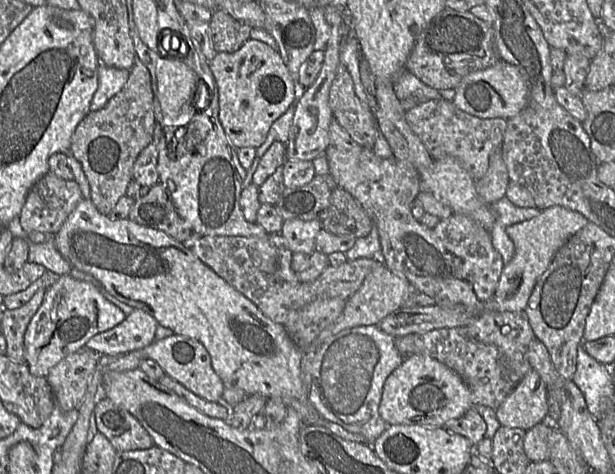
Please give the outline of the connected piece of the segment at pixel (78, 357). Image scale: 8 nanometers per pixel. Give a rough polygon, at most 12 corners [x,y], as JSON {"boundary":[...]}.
{"boundary":[[91,348],[66,356],[46,380],[54,407],[79,408],[101,356]]}

